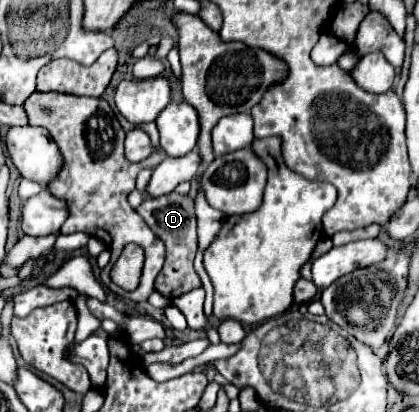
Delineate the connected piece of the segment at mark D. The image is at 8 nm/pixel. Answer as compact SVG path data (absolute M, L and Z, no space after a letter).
M168 193L164 197L158 199L144 199L142 205L136 209L138 215L144 219L144 223L166 243L166 263L162 267L162 271L156 277L156 291L160 295L164 295L166 299L176 299L196 287L200 287L200 277L194 271L194 255L196 255L196 217L194 217L194 199L190 195L178 195L178 193Z

